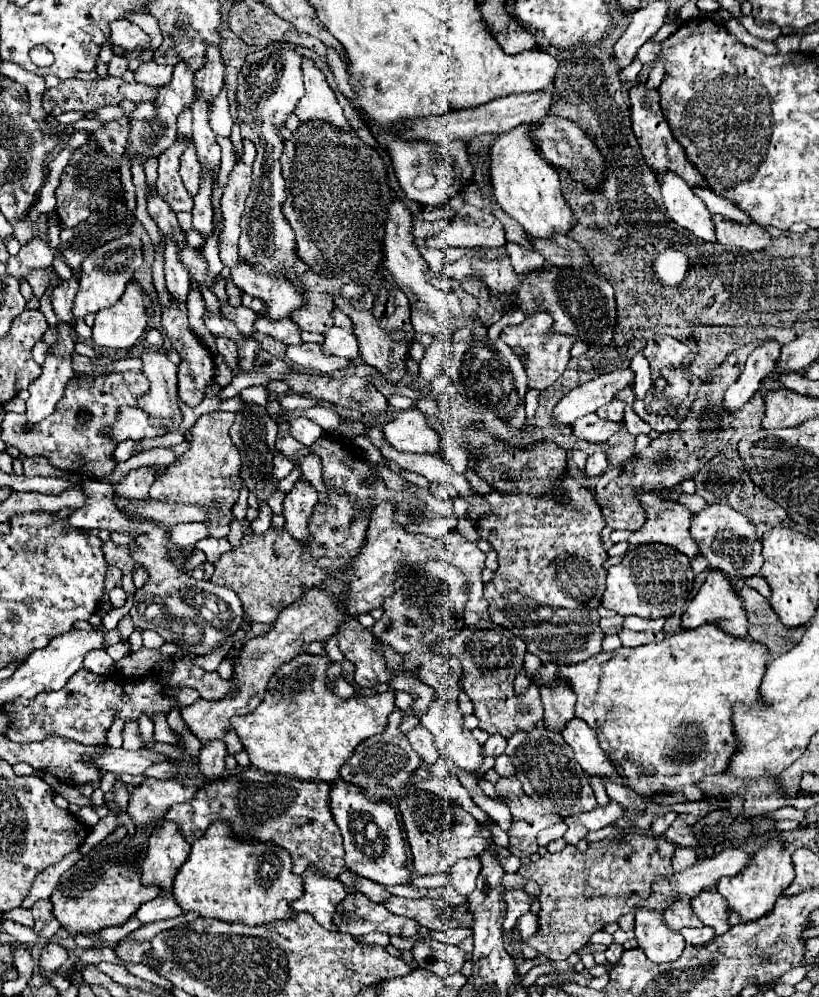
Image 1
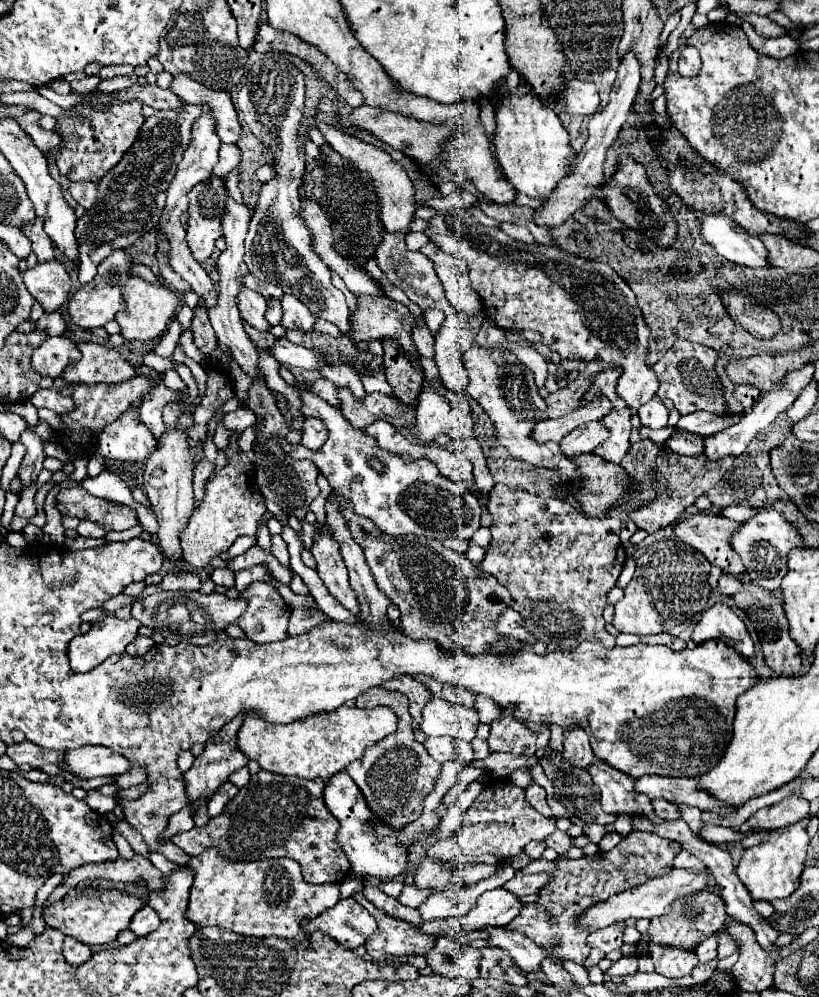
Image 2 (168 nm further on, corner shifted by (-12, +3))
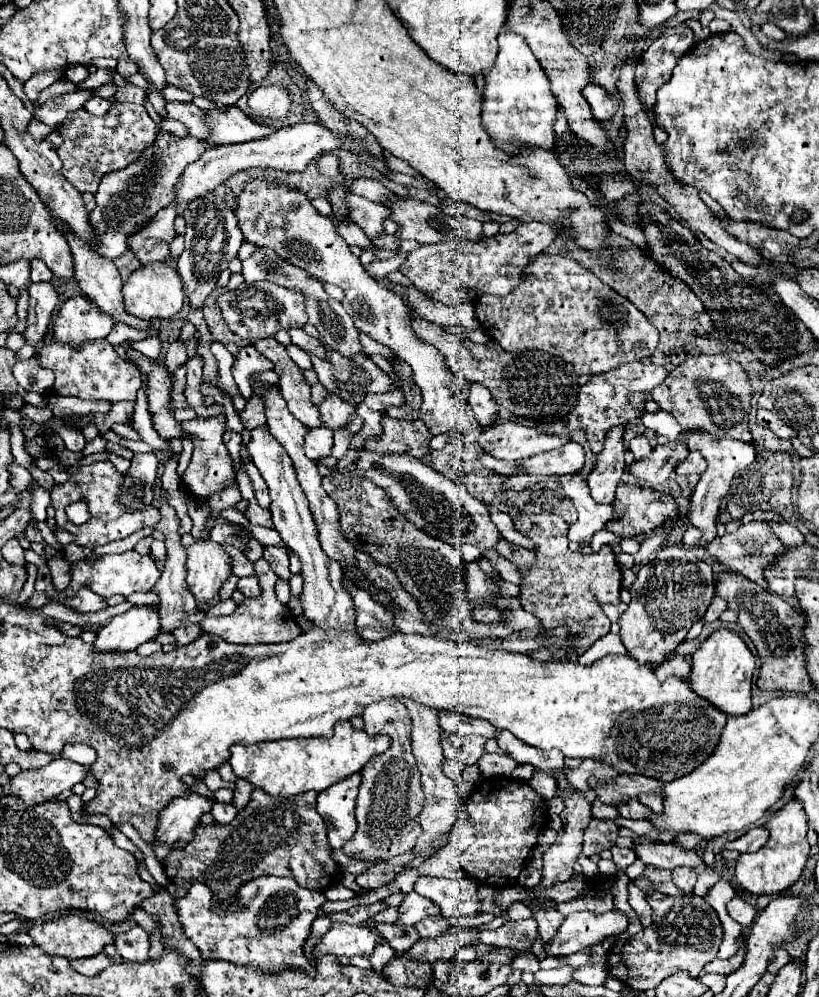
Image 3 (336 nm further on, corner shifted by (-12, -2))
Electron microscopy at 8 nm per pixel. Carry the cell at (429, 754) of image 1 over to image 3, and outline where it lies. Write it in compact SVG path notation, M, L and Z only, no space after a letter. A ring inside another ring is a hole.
M446 758L446 760L442 762L442 772L444 772L446 776L450 776L454 782L458 782L458 780L462 778L462 770L464 770L464 768L460 768L456 760L448 760L448 758Z

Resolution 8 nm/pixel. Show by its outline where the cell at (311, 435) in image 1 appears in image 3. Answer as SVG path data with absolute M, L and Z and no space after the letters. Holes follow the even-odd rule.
M312 428L312 430L306 432L306 438L304 438L304 454L310 460L328 456L330 450L332 450L332 442L334 442L332 440L332 430Z

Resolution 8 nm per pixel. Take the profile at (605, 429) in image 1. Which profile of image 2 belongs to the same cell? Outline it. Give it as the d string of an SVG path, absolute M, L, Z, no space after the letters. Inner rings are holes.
M590 421L578 429L574 429L568 437L564 437L558 445L564 457L574 459L582 453L592 453L602 441L608 437L602 421Z

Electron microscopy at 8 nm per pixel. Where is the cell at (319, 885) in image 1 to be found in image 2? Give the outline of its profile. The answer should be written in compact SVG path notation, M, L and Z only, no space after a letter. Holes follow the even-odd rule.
M352 897L338 901L334 907L306 923L308 931L322 931L346 949L356 949L378 929L376 919Z

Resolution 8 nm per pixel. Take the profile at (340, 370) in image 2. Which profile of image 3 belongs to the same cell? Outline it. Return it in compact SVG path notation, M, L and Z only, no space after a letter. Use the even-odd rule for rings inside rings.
M326 392L326 398L320 402L318 410L326 428L338 430L346 426L352 434L356 434L362 428L362 418L358 418L356 406L358 404L342 402L342 398L332 398L332 394Z

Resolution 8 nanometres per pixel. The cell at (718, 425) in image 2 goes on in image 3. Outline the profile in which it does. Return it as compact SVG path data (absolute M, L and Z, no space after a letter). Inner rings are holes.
M688 428L680 434L682 440L678 442L668 442L668 444L658 444L650 456L644 456L636 462L632 462L628 468L634 476L638 476L640 480L646 480L646 482L652 482L652 484L658 484L658 482L664 482L670 472L674 470L674 466L684 460L688 456L688 446L686 446L686 438L690 438L692 434L706 434L704 430L694 430L694 428Z

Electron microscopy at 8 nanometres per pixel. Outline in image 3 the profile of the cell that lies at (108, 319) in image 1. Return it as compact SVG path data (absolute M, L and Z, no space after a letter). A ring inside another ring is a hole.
M148 264L140 270L136 270L122 286L122 296L124 296L124 306L126 312L142 318L142 320L172 320L184 304L184 288L178 272L168 266L168 264Z

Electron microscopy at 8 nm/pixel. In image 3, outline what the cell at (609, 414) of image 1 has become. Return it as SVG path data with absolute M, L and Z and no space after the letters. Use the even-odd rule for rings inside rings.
M624 426L610 428L610 434L606 434L604 440L604 450L596 456L594 468L588 474L588 486L596 502L610 504L614 500L614 488L624 472L622 434L624 434Z

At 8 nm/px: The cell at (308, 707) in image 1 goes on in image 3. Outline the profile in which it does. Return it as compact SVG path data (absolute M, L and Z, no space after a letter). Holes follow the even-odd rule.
M346 720L338 722L330 738L290 738L278 742L256 742L250 746L234 744L230 748L230 766L238 778L250 780L256 788L262 788L268 794L294 796L308 790L322 792L338 780L360 772L372 756L384 752L388 746L390 738L370 738L366 730L358 730L350 720Z

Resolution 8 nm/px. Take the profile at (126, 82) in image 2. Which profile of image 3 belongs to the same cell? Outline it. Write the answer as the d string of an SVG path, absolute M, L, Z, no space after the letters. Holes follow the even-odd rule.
M94 96L94 98L90 98L90 100L84 104L84 108L86 108L90 114L96 114L96 116L106 114L106 110L110 110L110 106L112 106L112 102L106 100L106 98L102 98L102 96Z

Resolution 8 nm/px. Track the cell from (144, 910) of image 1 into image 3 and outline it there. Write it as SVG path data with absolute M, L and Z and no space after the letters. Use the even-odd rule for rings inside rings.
M132 924L132 928L124 934L120 934L114 944L118 948L118 954L124 960L144 962L148 958L148 950L150 950L150 932L138 924Z

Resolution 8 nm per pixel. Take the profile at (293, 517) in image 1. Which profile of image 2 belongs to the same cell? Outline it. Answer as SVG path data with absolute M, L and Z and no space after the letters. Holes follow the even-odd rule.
M316 533L312 555L318 563L318 575L328 587L330 595L344 605L352 615L360 615L360 603L356 591L350 587L348 569L340 555L340 545L328 533Z

